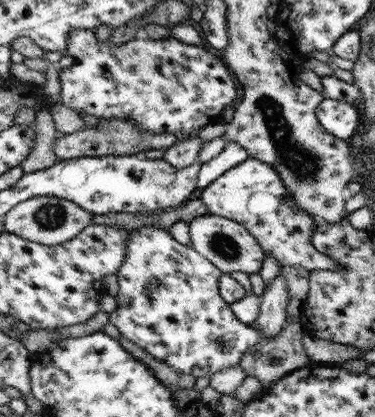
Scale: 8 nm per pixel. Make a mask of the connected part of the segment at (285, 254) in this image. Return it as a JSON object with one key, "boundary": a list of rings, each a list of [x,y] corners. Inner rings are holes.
{"boundary":[[[248,159],[201,189],[199,199],[205,205],[207,215],[222,216],[244,226],[259,243],[266,255],[273,255],[283,267],[299,267],[308,274],[323,270],[340,270],[342,266],[331,257],[317,252],[311,243],[315,230],[315,217],[300,210],[283,186],[279,175],[269,165],[256,159]]]}

